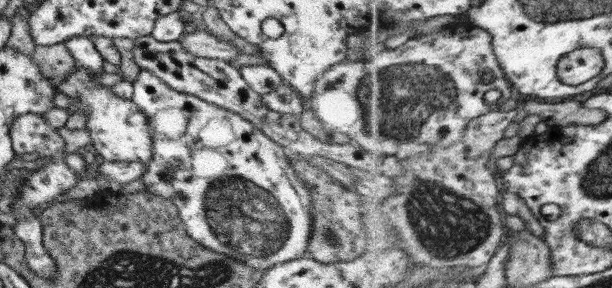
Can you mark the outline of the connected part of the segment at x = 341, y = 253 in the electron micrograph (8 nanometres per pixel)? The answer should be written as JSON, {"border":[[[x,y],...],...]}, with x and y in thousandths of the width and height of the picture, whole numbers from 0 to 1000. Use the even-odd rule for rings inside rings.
{"border":[[[466,521],[469,563],[490,618],[493,642],[507,663],[507,747],[510,747],[510,792],[507,792],[505,844],[500,847],[497,896],[513,899],[526,917],[569,910],[585,896],[598,858],[598,816],[590,802],[588,701],[592,684],[577,660],[569,660],[533,608],[531,594],[505,569],[505,559],[480,524]]]}

